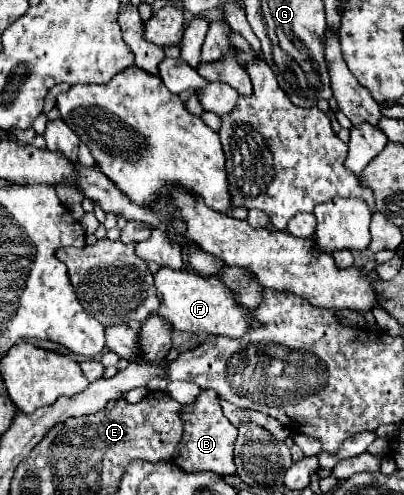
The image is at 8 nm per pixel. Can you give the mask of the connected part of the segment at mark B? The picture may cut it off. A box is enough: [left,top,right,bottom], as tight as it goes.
[173,389,237,477]

